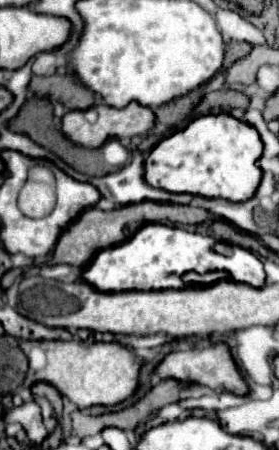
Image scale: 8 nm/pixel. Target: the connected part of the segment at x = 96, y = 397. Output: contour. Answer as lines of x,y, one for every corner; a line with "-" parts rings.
18,341
18,347
28,355
30,367
26,373
26,385
30,387
36,381
46,381
54,385
64,397
68,397
72,403
76,403
80,409
90,405
118,405
124,399
132,397
138,389
138,375
140,367
144,365
144,359
138,357
132,349
128,349
122,343
92,343
84,345
80,341

